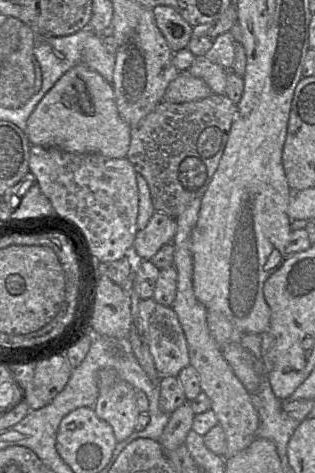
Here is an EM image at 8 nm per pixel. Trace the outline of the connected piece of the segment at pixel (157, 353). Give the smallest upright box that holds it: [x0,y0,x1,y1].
[138,298,190,377]

